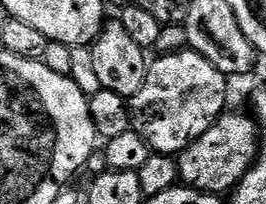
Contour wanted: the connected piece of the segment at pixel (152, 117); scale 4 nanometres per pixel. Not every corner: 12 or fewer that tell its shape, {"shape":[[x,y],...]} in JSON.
{"shape":[[197,51],[158,54],[129,104],[174,157],[226,114],[230,80]]}

